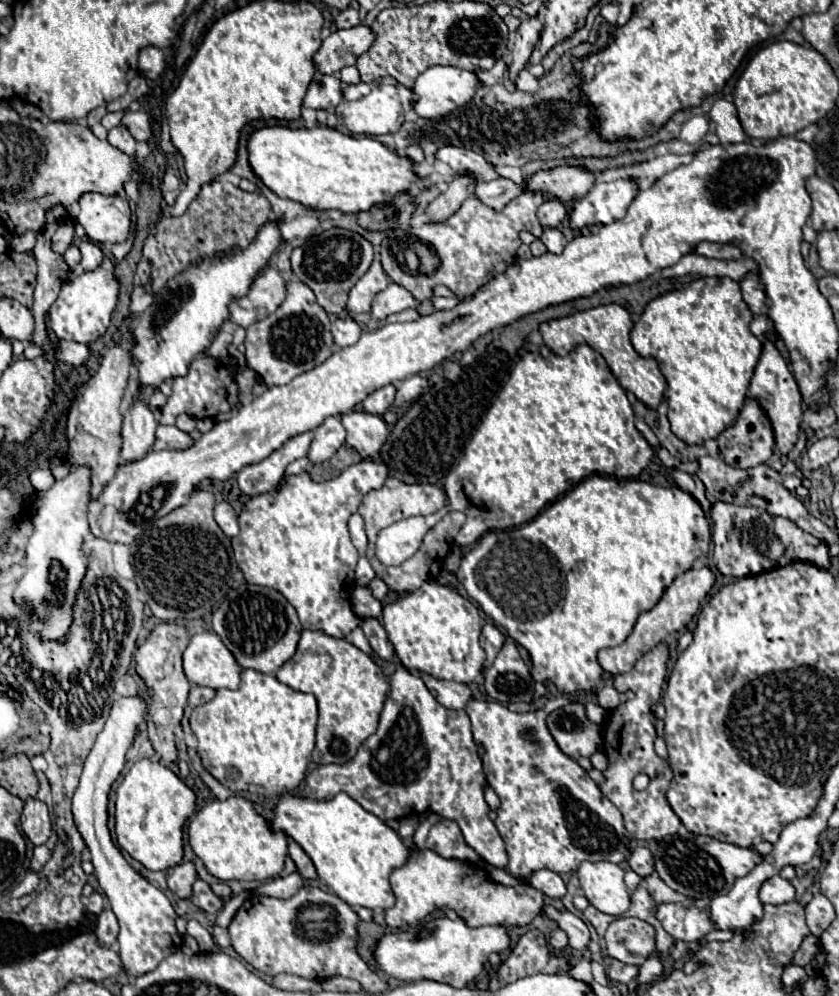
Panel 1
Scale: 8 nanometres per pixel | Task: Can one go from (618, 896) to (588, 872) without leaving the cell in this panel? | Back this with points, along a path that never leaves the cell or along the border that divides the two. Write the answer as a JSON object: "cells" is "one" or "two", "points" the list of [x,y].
{"cells":"one","points":[[607,877]]}

